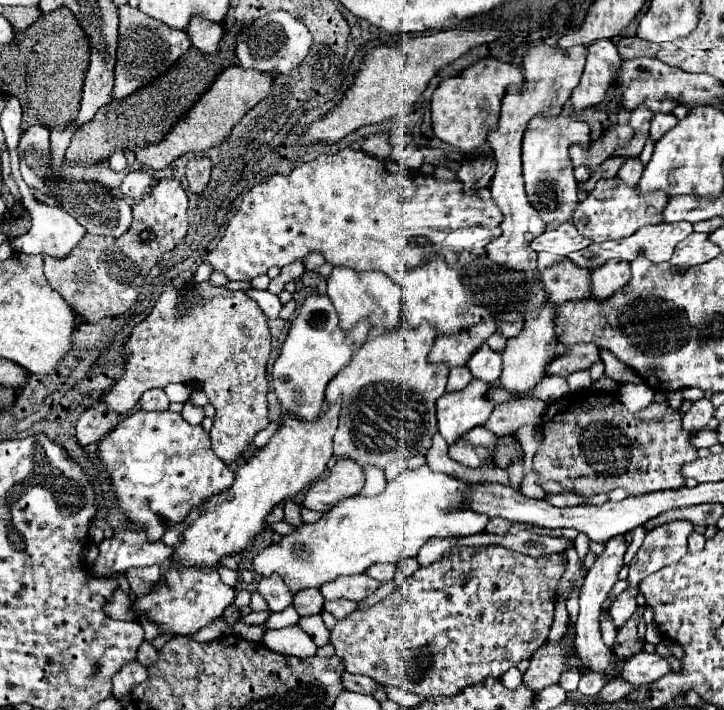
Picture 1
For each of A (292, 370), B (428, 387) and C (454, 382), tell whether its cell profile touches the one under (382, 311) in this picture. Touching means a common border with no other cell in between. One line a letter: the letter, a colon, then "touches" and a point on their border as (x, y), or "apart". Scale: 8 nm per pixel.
A: touches (338, 319)
B: touches (391, 331)
C: apart

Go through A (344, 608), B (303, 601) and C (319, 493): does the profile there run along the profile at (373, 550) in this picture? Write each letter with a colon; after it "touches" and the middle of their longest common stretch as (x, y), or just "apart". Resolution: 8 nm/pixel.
A: apart
B: touches (306, 589)
C: touches (342, 500)

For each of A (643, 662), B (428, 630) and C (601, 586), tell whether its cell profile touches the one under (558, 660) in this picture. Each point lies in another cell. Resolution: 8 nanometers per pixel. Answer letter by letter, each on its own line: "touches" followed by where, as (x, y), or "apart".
A: apart
B: touches (537, 649)
C: touches (578, 654)

